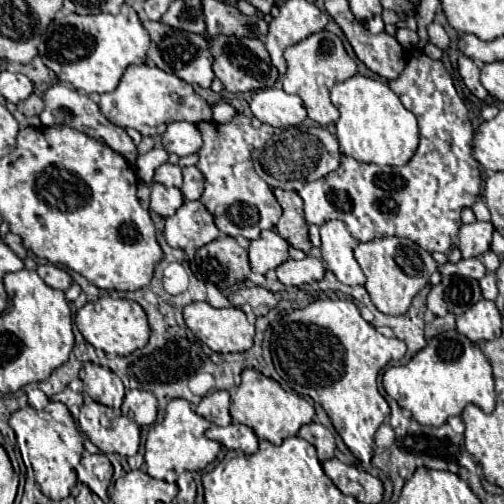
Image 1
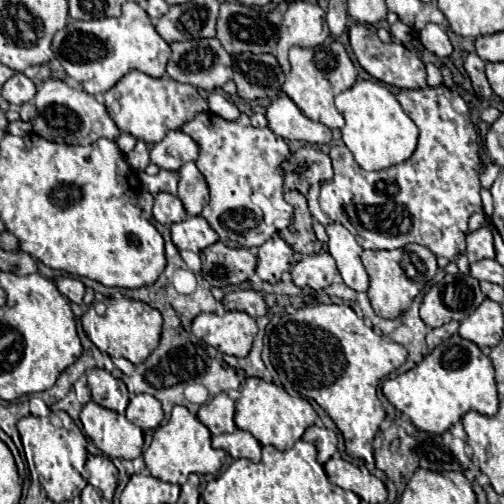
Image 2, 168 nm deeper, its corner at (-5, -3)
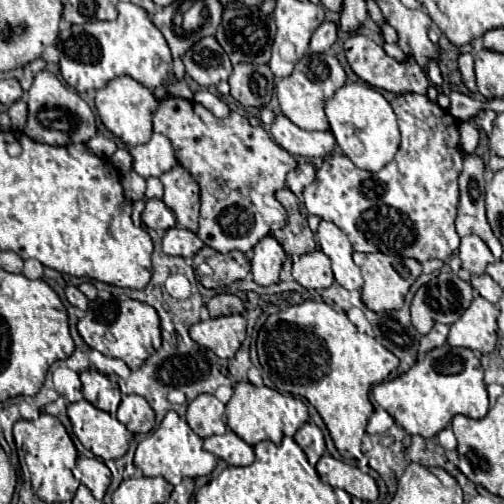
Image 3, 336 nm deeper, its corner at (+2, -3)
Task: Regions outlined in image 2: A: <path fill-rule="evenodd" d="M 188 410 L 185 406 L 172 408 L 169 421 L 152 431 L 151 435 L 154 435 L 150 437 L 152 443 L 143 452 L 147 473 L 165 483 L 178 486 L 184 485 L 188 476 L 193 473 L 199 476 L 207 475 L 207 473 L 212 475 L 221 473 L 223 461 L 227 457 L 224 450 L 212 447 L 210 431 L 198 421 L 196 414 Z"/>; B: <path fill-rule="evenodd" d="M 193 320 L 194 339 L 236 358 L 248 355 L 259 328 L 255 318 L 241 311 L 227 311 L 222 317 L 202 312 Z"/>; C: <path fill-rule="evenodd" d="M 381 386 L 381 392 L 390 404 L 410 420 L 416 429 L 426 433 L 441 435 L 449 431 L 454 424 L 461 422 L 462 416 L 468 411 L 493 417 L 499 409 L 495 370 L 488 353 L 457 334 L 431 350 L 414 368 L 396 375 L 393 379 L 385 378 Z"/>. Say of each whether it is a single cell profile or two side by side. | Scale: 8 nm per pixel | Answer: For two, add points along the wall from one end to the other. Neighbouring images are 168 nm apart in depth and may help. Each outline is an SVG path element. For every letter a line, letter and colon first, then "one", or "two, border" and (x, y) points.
A: one
B: one
C: one

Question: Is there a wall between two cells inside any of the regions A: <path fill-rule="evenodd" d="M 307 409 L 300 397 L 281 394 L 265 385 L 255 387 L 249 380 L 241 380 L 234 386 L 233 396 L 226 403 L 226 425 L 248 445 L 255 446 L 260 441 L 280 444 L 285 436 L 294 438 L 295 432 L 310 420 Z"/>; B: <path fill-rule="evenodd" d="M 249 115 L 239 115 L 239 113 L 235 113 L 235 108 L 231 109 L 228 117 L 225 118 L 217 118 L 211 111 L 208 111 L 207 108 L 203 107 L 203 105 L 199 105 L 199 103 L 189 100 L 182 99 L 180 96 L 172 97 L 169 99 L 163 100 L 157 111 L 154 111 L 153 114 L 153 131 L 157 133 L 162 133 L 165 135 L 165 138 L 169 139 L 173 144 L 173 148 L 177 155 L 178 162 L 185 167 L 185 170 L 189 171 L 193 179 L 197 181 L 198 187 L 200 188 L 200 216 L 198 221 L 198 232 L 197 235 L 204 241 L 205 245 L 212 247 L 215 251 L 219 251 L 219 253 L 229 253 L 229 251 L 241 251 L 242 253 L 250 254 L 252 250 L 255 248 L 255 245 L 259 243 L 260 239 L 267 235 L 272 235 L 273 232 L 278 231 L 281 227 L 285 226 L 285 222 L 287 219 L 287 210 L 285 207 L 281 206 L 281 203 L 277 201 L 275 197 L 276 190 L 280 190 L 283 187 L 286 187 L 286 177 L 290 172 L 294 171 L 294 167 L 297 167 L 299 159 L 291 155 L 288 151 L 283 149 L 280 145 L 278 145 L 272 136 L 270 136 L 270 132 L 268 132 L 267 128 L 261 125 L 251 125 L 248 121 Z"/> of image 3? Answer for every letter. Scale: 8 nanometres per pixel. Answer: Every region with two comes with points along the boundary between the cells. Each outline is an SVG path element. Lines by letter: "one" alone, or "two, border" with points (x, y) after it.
A: one
B: one

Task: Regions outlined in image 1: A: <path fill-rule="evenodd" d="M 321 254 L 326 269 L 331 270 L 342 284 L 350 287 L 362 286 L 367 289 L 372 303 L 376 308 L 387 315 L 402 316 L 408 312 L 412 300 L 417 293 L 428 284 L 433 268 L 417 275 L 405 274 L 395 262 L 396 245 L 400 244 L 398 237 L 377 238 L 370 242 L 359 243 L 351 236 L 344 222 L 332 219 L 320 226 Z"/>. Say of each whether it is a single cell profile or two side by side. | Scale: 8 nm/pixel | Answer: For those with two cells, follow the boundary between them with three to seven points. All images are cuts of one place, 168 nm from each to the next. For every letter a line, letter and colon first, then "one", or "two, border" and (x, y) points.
A: two, border (359, 243), (354, 248), (353, 254), (365, 277), (364, 284)

